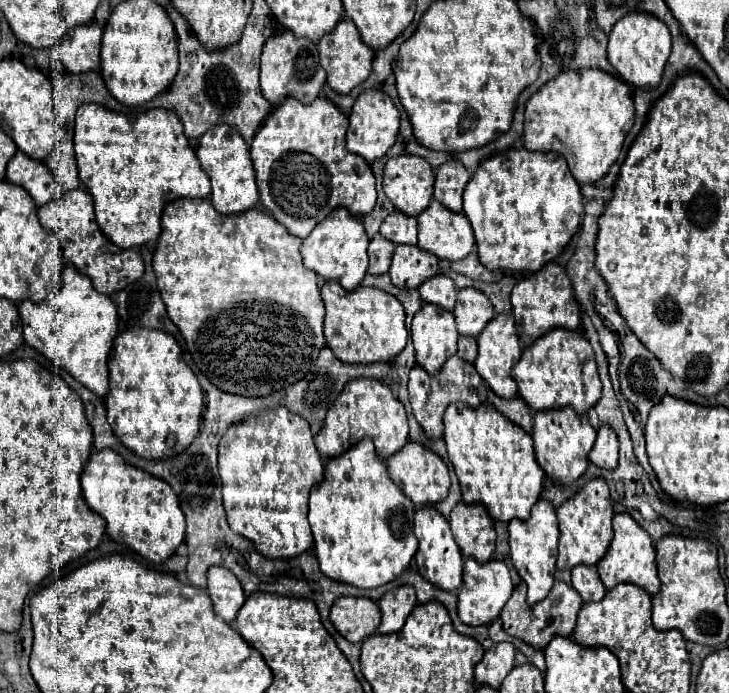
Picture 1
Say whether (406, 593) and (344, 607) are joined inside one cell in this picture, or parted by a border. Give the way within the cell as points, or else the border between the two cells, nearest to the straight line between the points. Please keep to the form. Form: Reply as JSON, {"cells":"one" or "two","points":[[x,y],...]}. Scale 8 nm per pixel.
{"cells":"two","points":[[378,601],[378,605],[381,609],[382,614],[381,623],[378,627],[378,633]]}

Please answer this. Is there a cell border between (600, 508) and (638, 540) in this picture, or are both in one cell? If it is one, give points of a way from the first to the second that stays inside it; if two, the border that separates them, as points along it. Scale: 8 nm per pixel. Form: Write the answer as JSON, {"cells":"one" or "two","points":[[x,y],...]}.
{"cells":"two","points":[[597,565],[601,561],[601,558],[605,556],[607,550],[609,550],[611,542],[613,541],[614,532],[612,521],[614,518],[614,514]]}

